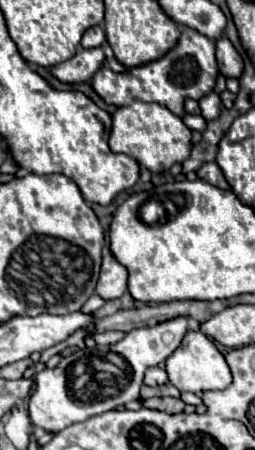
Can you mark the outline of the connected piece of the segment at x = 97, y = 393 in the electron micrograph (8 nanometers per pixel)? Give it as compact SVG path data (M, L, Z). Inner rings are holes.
M174 318L170 322L162 322L154 328L138 328L124 336L114 346L114 354L120 356L120 366L108 362L104 356L98 362L104 362L106 368L100 370L100 364L94 364L92 356L88 352L78 350L76 354L64 356L64 360L56 368L44 368L36 374L34 382L36 388L30 396L30 420L36 428L44 428L48 432L60 432L70 424L84 422L90 416L104 414L108 410L114 410L118 406L126 406L132 400L140 398L140 388L144 380L144 372L152 366L158 366L164 362L182 342L186 330L188 330L186 318ZM76 380L76 400L72 396Z

